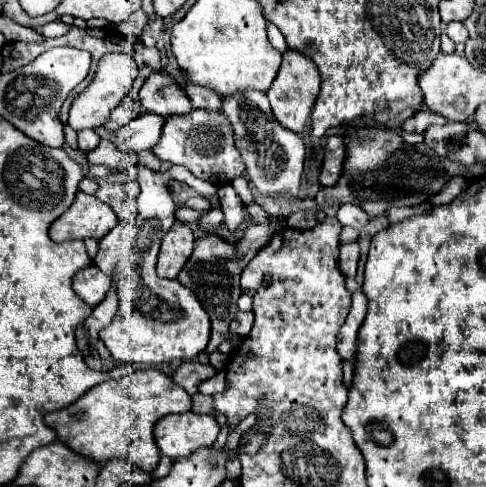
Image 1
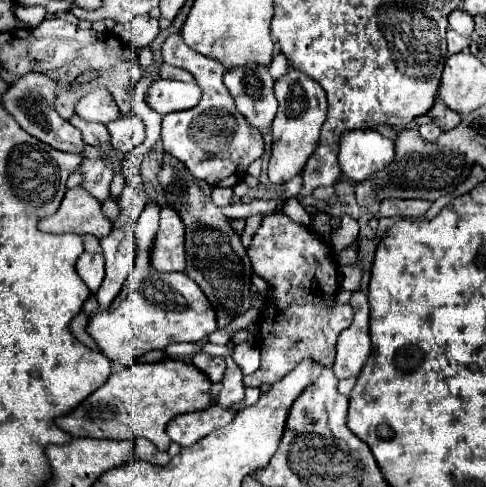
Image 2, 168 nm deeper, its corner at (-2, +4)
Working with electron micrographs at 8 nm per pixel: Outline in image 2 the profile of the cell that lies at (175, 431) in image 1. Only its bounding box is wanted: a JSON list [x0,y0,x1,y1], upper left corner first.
[165,406,233,446]

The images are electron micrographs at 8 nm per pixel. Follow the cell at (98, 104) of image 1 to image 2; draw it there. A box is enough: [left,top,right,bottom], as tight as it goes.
[75,86,121,124]

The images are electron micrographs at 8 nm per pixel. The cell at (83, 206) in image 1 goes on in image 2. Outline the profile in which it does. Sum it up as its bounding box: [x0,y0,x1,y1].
[39,186,113,238]

